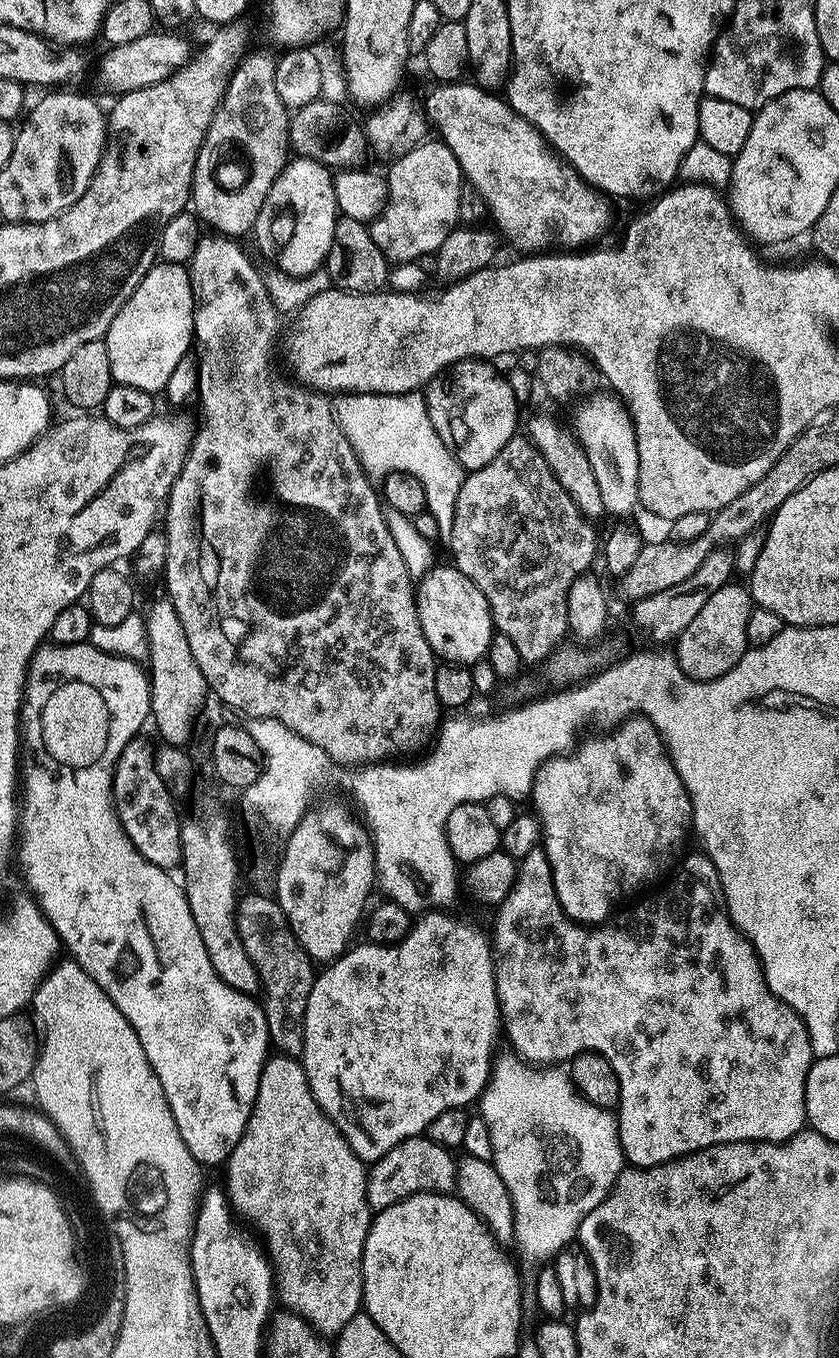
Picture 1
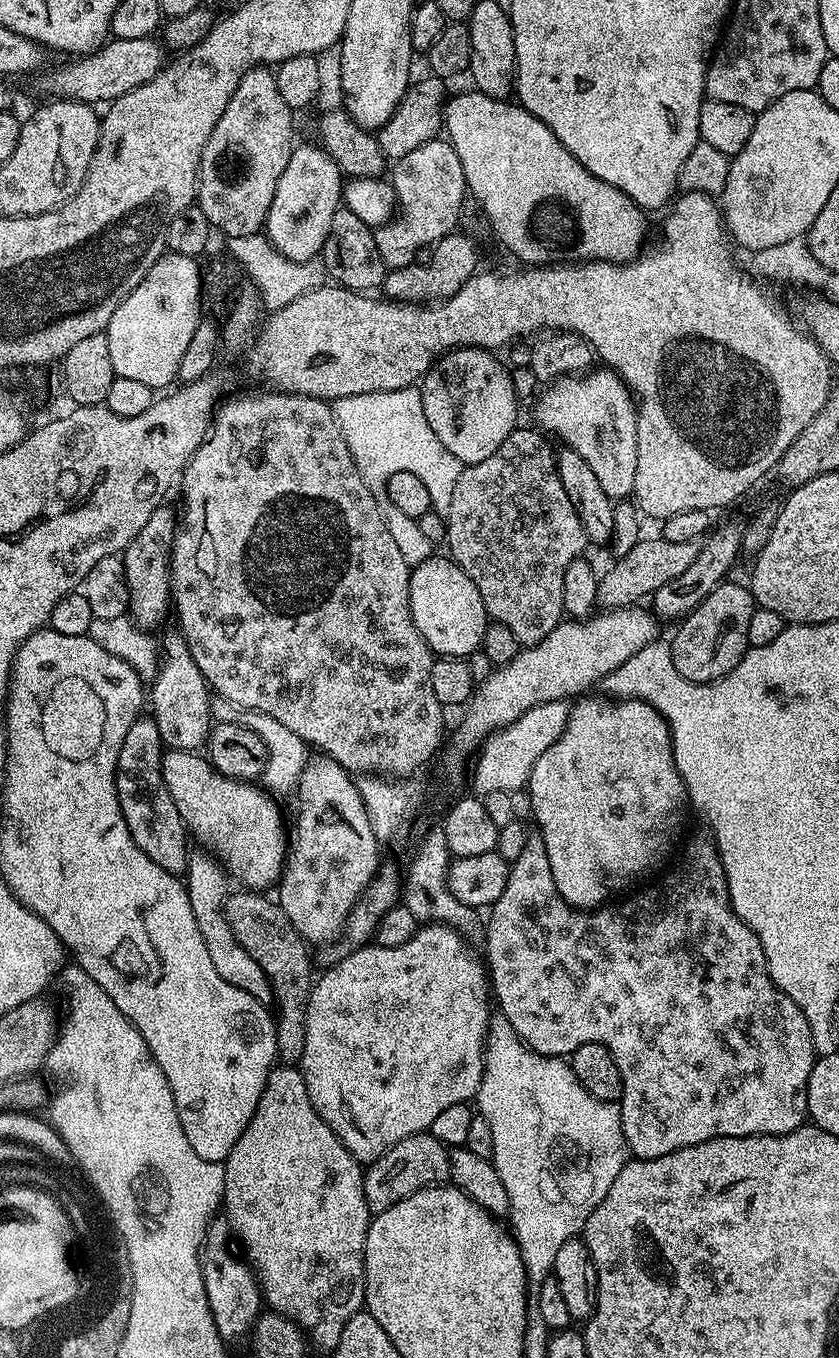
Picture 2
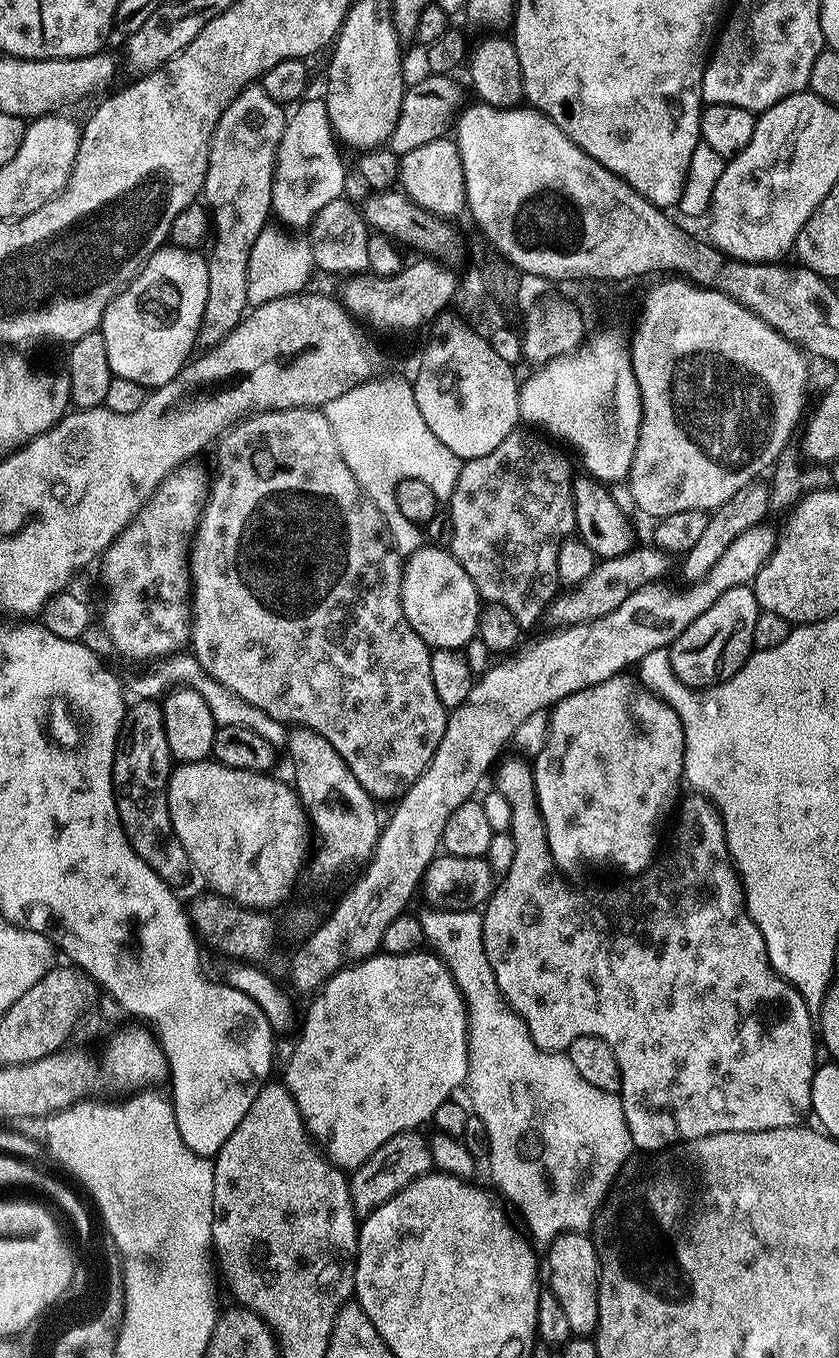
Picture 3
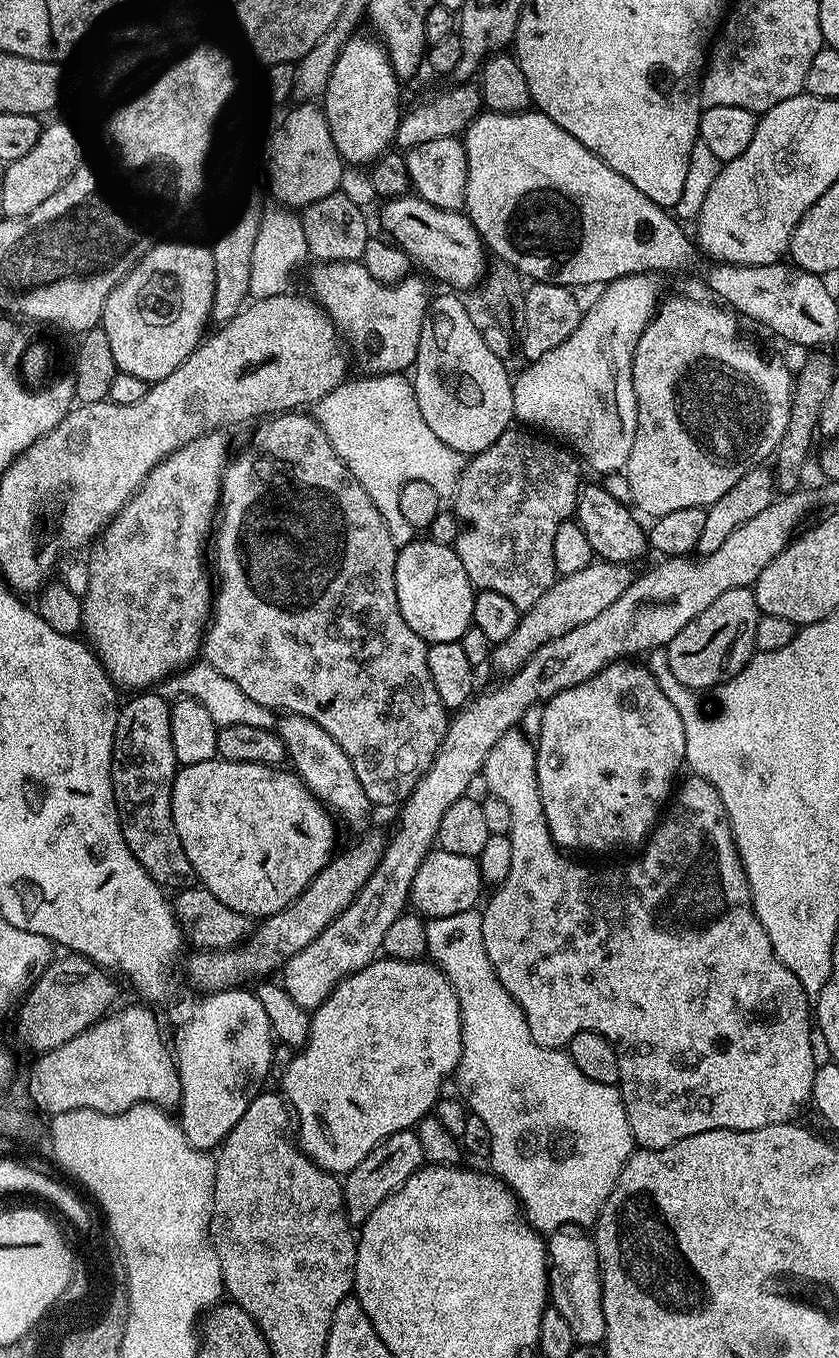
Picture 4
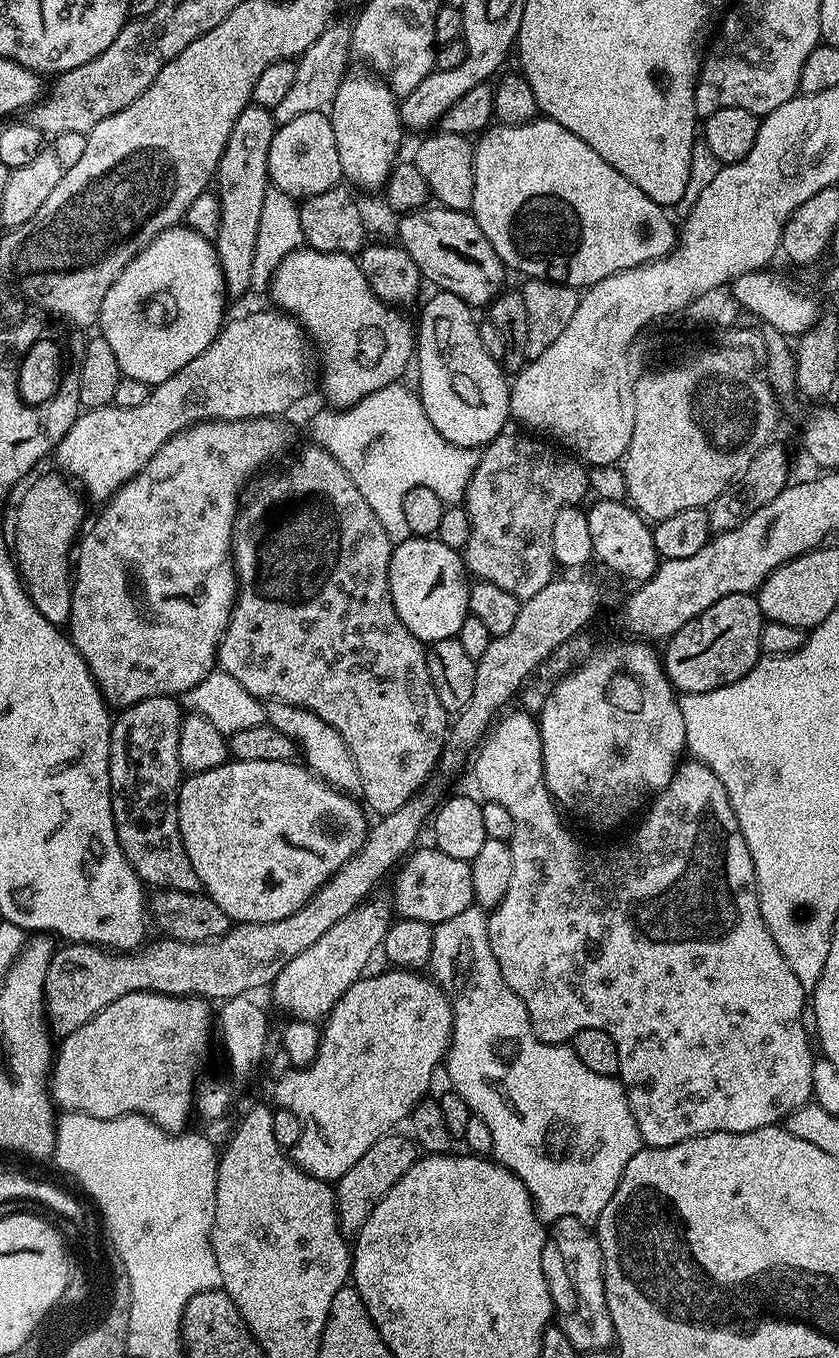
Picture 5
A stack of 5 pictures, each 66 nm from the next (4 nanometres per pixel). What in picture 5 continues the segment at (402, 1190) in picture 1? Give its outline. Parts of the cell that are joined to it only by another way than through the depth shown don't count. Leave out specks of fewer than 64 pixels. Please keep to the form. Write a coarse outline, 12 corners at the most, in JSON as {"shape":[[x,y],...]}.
{"shape":[[407,1135],[378,1138],[335,1181],[341,1232],[360,1232],[418,1159]]}

